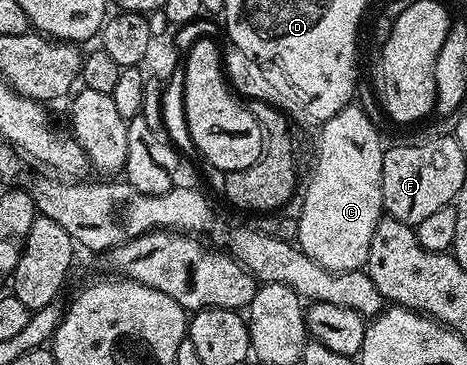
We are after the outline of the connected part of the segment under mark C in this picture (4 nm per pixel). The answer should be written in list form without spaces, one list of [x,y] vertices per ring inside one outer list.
[[[358,103],[345,105],[332,119],[323,121],[320,132],[318,162],[302,197],[302,210],[296,213],[296,245],[316,264],[333,273],[361,270],[368,259],[372,231],[376,231],[376,223],[384,216],[382,137]]]

